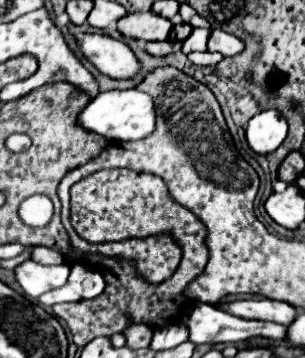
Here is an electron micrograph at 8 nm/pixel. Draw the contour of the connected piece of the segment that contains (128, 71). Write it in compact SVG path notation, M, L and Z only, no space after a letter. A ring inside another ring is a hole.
M84 34L78 40L84 56L106 76L114 80L130 80L140 72L140 62L134 52L120 40L104 34Z

